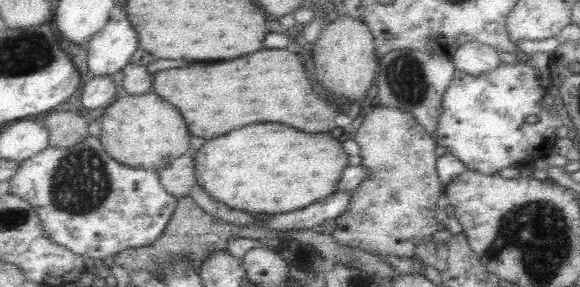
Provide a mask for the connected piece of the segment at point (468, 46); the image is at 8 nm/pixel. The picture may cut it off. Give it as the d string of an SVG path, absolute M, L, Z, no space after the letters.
M470 41L459 45L452 53L455 70L466 74L481 74L495 68L500 63L496 48L482 42Z

